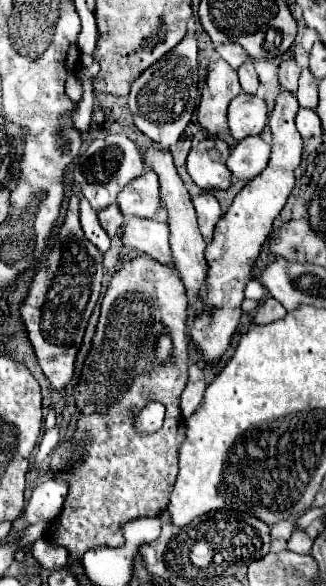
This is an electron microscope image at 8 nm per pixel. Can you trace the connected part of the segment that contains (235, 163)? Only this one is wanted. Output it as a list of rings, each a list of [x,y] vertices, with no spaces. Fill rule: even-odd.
[[[248,136],[232,148],[226,166],[236,180],[252,180],[266,168],[268,156],[270,146],[260,136]]]

